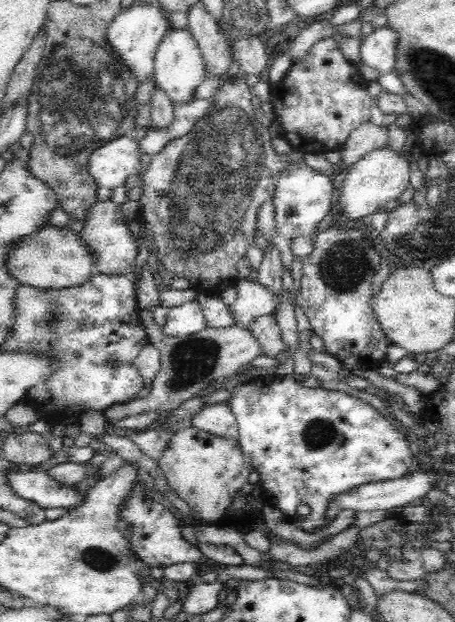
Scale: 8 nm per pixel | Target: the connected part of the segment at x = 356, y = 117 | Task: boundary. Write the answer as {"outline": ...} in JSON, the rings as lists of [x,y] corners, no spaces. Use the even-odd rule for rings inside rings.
{"outline":[[[332,37],[318,40],[309,48],[302,62],[291,65],[279,84],[270,83],[270,100],[276,115],[275,121],[281,125],[281,138],[295,151],[324,154],[340,149],[360,125],[366,123],[379,127],[391,125],[396,121],[395,116],[382,113],[377,100],[368,93],[367,85],[368,82],[360,74],[357,60],[355,57],[349,57],[345,45],[338,44]]]}

